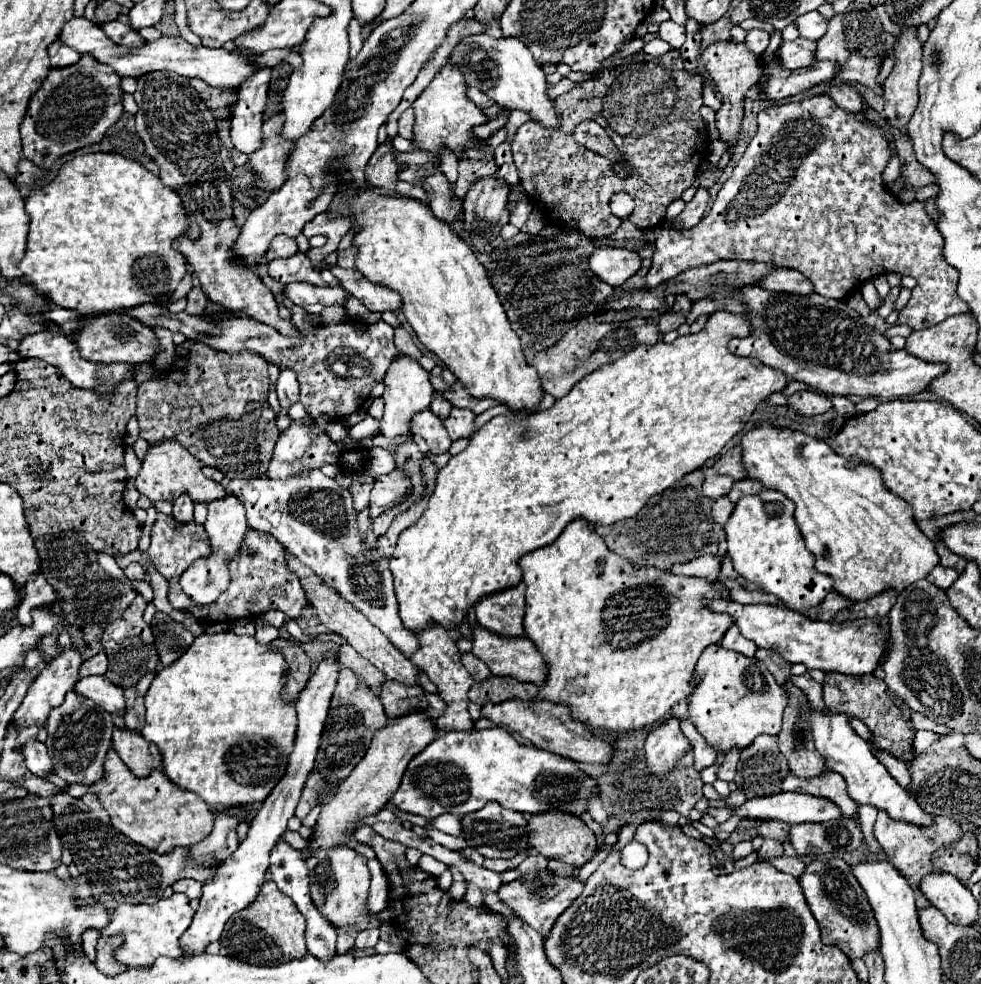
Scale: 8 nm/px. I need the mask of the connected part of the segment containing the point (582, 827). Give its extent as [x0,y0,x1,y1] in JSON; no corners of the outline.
[525,811,597,867]

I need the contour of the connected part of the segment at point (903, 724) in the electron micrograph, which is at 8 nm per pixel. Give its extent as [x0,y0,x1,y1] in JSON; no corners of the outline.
[823,673,915,761]

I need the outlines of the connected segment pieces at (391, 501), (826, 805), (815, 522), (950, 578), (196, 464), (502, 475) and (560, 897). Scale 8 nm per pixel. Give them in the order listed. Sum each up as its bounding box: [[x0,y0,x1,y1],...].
[[369,469,411,519],[737,793,839,823],[741,425,939,601],[927,565,959,589],[135,439,225,501],[391,311,787,631],[497,869,583,937]]

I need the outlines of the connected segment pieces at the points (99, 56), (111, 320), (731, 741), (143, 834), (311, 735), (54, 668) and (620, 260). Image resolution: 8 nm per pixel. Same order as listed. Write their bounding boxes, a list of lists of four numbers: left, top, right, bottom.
[[59,17,255,89],[69,311,157,363],[687,645,787,751],[91,747,213,853],[181,653,339,957],[11,647,83,727],[587,247,641,287]]

